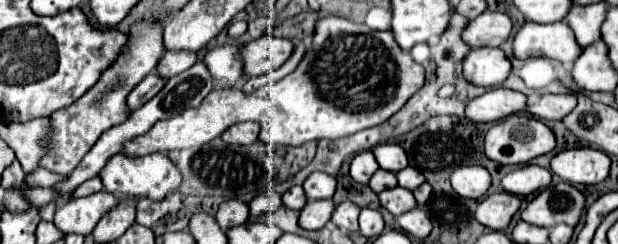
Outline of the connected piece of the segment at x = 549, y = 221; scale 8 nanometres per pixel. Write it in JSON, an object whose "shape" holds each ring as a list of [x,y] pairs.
{"shape":[[[559,183],[543,189],[523,211],[521,219],[537,227],[553,227],[557,223],[567,223],[575,227],[585,209],[585,195],[569,185]]]}

